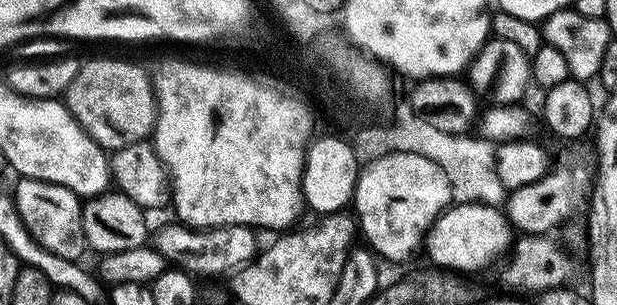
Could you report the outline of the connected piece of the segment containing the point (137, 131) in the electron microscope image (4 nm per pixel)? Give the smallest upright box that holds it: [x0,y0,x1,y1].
[63,57,158,151]

